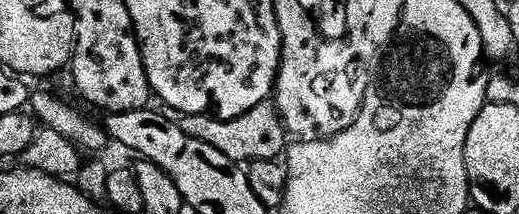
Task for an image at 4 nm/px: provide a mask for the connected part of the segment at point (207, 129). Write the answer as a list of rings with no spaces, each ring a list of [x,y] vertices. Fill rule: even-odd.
[[[271,101],[258,104],[254,108],[250,108],[250,112],[225,122],[221,118],[213,118],[210,114],[186,114],[179,119],[179,123],[182,132],[218,148],[218,152],[230,156],[230,160],[237,164],[261,162],[267,158],[276,160],[286,150],[284,121],[280,119],[280,113],[276,111],[276,107]]]

